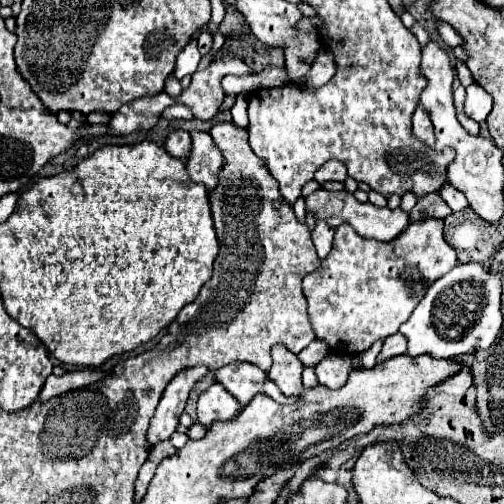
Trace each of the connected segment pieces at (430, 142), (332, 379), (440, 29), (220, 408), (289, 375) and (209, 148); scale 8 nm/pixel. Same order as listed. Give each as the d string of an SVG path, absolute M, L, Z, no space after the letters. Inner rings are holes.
M420 105L412 116L412 132L420 142L434 148L434 126L430 122L428 113Z
M332 354L316 366L316 376L318 382L322 382L328 388L342 388L346 382L346 374L350 370L352 370L352 362L348 354Z
M436 22L436 32L438 32L438 36L442 38L442 42L446 44L446 46L450 46L450 48L454 48L454 46L460 46L460 38L458 38L458 34L456 34L456 30L452 28L452 26L448 26L446 22Z
M214 382L198 398L198 422L210 426L214 420L230 420L234 414L238 414L238 408L238 400L218 382Z
M282 344L272 346L272 358L274 358L274 364L268 376L278 384L282 394L298 396L302 390L302 370L304 370L304 364L300 362L300 358Z
M192 130L190 138L192 138L192 148L186 160L186 170L192 180L212 190L218 182L218 170L222 168L222 154L218 154L214 140L208 132Z

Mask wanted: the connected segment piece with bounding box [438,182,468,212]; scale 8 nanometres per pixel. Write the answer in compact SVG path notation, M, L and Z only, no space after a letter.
M448 182L442 184L442 188L438 190L438 194L448 202L448 206L450 206L454 212L456 212L456 210L462 210L462 208L468 206L464 194L462 194L460 190L454 190L454 186L450 186Z

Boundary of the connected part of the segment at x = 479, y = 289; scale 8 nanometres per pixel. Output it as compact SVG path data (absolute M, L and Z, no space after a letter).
M454 266L448 274L438 278L420 304L414 308L410 318L400 326L400 332L408 338L408 354L420 356L430 354L434 358L452 358L460 354L472 354L478 348L490 348L494 338L502 332L500 314L500 276L486 272L482 266Z

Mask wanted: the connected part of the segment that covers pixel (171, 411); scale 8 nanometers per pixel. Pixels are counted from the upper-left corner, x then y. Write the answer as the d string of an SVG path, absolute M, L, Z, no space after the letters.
M204 366L198 368L186 368L182 370L174 382L170 382L162 394L162 400L158 404L156 416L150 422L150 430L148 430L148 440L150 444L158 444L162 440L168 440L170 434L176 430L178 418L184 412L188 394L192 390L192 386L206 374L208 370Z

